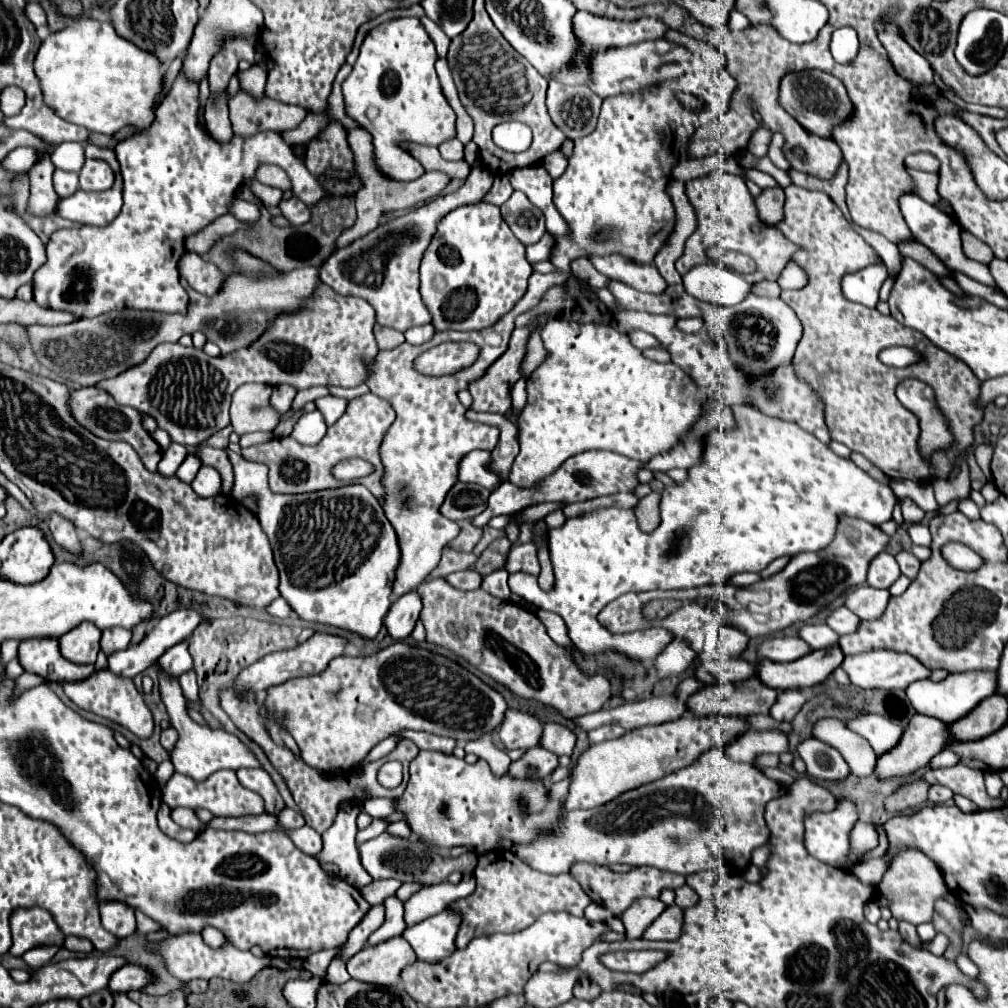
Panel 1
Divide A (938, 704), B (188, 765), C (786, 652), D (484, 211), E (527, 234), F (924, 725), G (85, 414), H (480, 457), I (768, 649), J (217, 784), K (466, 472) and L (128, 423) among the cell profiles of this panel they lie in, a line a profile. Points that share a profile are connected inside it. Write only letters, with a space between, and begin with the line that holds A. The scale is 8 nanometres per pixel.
A
B
C I
D
E
F
G L
H K
J

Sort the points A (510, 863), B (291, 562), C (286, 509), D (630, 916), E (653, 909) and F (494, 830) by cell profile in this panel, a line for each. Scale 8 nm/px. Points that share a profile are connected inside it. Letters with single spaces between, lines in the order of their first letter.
A
B C
D E
F

